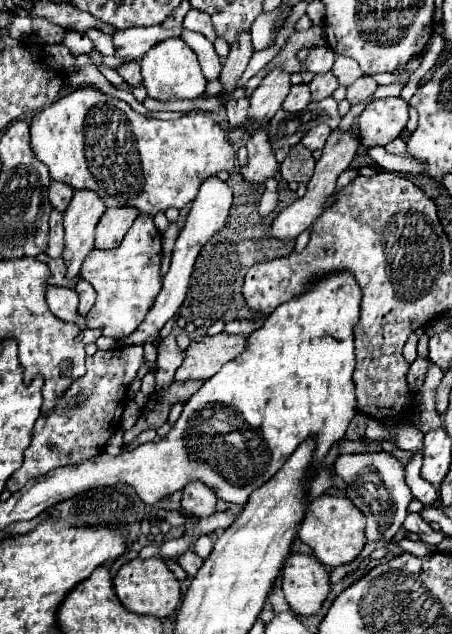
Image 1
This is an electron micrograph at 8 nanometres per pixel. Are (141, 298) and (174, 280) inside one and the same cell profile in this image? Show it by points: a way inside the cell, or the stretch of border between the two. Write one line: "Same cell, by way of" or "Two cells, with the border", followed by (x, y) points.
Two cells, with the border (122, 341), (126, 340), (129, 335), (132, 335), (136, 328), (144, 321), (146, 314), (154, 305), (155, 299), (162, 289), (161, 280)

